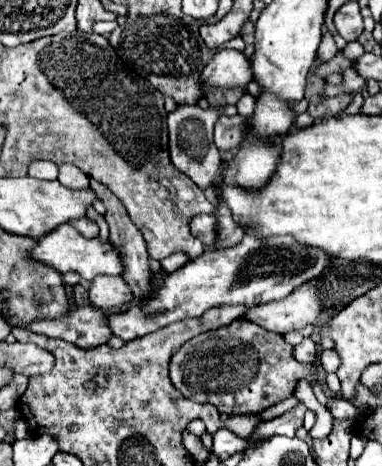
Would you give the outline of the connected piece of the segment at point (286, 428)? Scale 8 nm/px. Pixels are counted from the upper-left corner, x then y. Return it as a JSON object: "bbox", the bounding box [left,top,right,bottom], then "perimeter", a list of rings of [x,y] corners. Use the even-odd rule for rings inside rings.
{"bbox":[253,403,307,437],"perimeter":[[[299,403],[295,409],[287,411],[281,417],[275,417],[273,421],[263,421],[257,431],[253,433],[255,437],[269,437],[269,435],[285,435],[285,437],[295,437],[297,429],[303,427],[303,415],[305,415],[307,407],[305,403]]]}

